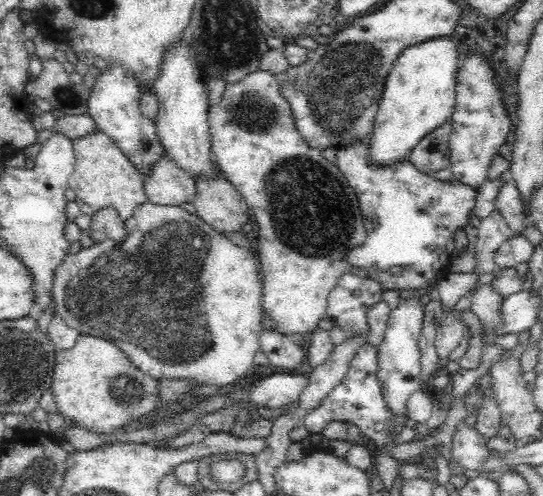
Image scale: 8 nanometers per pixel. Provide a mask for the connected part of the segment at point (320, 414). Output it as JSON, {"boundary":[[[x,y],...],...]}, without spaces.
{"boundary":[[[364,343],[364,346],[355,352],[342,381],[323,399],[320,406],[302,414],[302,423],[309,434],[316,435],[321,434],[330,421],[354,422],[362,436],[382,446],[389,443],[392,418],[392,411],[385,406],[384,395],[380,383],[377,382],[377,348]]]}

